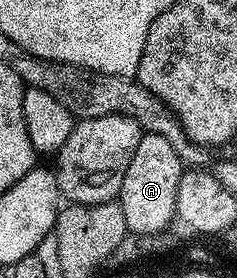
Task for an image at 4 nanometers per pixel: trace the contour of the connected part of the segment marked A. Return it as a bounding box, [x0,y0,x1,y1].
[118,132,186,237]

